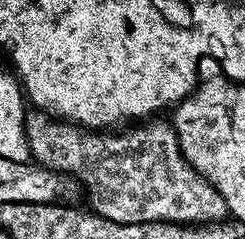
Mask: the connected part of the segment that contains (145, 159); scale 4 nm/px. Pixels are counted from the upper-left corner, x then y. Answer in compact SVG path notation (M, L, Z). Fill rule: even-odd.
M30 111L26 115L26 142L30 148L30 156L37 164L42 165L45 169L54 169L57 173L65 173L67 178L79 181L86 188L86 197L90 200L89 208L93 212L98 213L105 221L115 221L116 223L140 223L141 221L181 221L183 223L222 223L227 220L228 210L224 195L220 195L220 191L216 191L216 187L212 187L212 183L208 179L204 179L200 173L190 166L186 161L186 157L182 153L182 145L178 142L178 134L175 133L173 124L162 121L154 121L158 119L150 119L145 122L143 129L130 129L134 127L126 127L121 131L95 131L93 129L84 129L81 125L75 125L68 121L55 119L51 114L41 111Z

